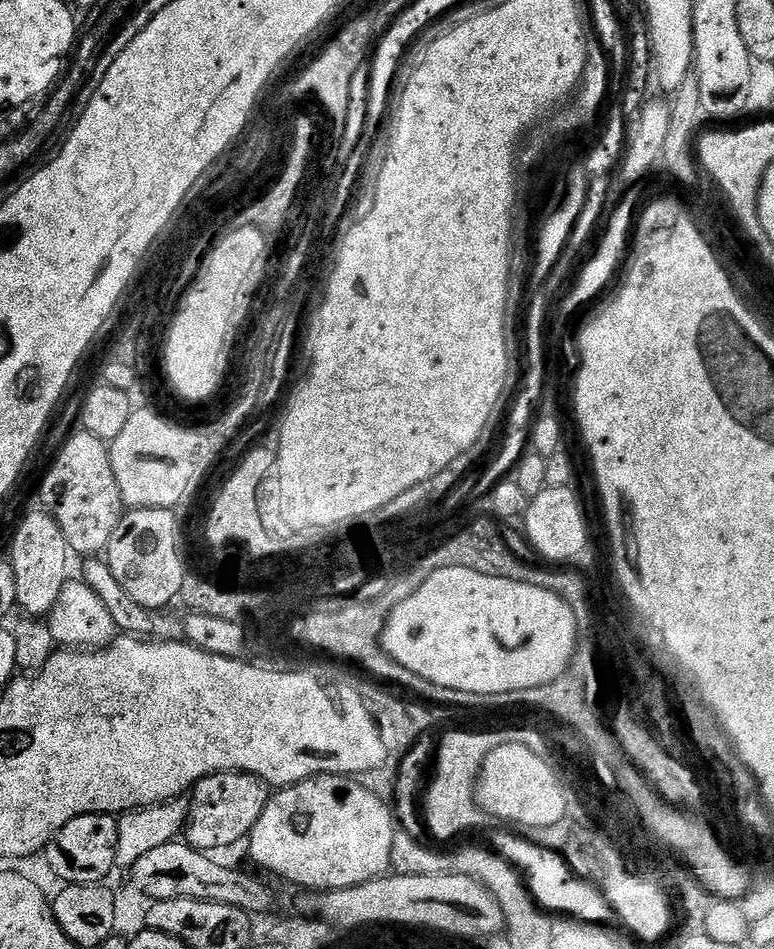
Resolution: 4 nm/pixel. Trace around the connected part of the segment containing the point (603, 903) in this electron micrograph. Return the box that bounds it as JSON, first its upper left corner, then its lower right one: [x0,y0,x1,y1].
[495,836,614,926]

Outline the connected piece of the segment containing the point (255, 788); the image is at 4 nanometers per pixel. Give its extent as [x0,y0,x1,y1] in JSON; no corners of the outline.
[186,772,274,854]

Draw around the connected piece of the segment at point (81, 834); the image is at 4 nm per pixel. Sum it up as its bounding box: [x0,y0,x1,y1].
[46,812,119,885]

